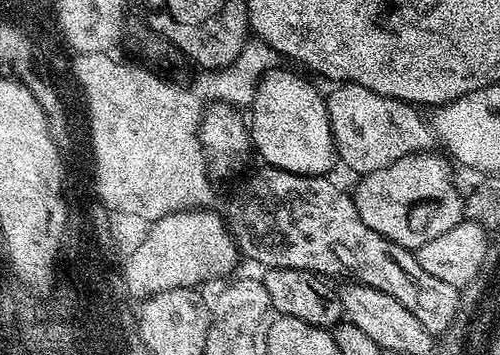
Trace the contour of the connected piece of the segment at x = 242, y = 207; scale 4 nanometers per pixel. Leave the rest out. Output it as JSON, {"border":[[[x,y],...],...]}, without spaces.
{"border":[[[264,165],[256,174],[248,173],[243,183],[231,194],[225,209],[225,221],[235,238],[240,255],[244,259],[252,258],[259,268],[297,268],[311,270],[320,276],[344,274],[347,280],[360,282],[363,286],[377,288],[393,300],[401,300],[421,324],[425,324],[428,332],[434,334],[440,327],[447,325],[448,319],[457,312],[461,301],[460,291],[453,284],[445,284],[445,280],[437,280],[437,276],[429,276],[425,268],[415,258],[414,250],[406,250],[401,244],[393,244],[385,236],[373,232],[355,207],[354,197],[347,194],[327,176],[313,174],[294,174],[279,170],[276,166]]]}

